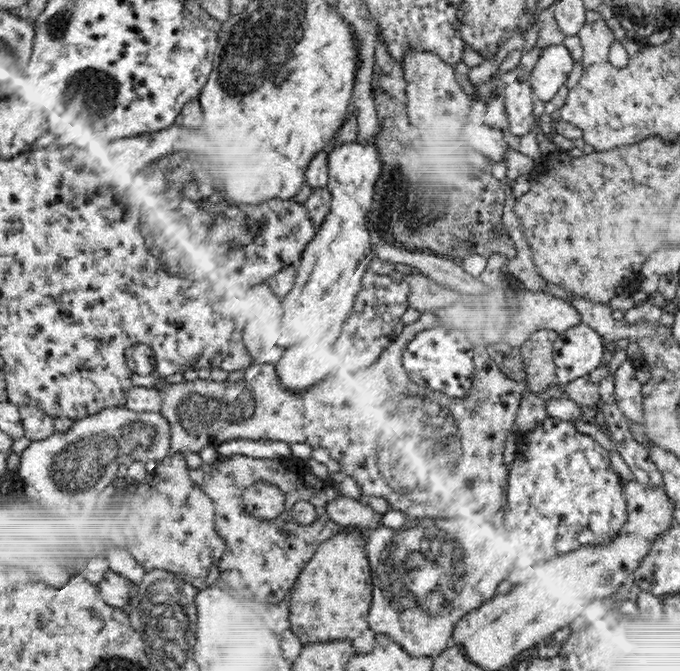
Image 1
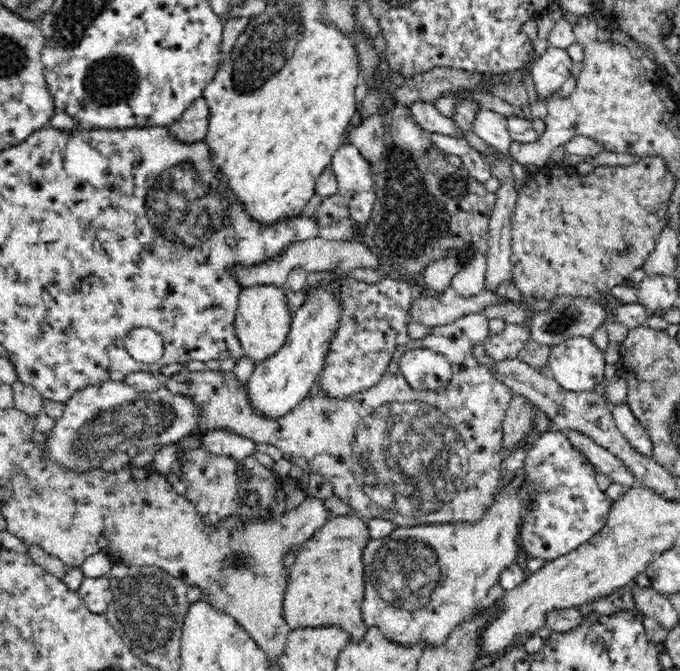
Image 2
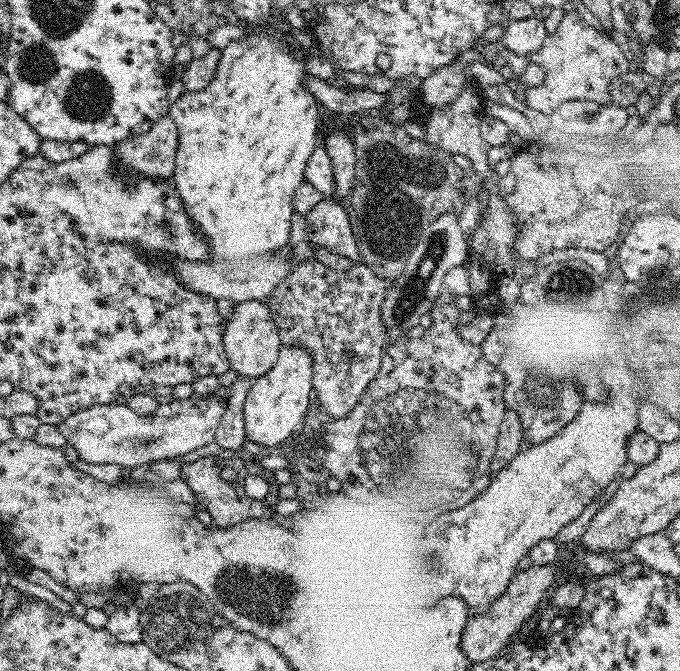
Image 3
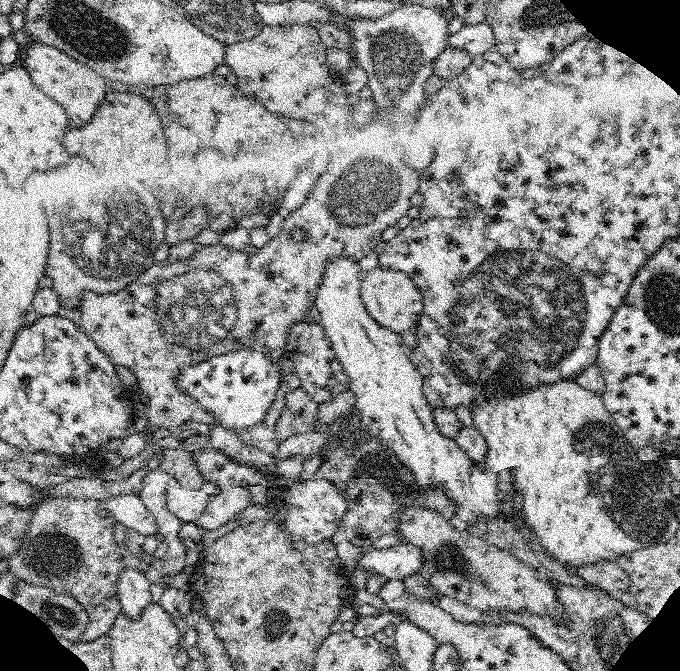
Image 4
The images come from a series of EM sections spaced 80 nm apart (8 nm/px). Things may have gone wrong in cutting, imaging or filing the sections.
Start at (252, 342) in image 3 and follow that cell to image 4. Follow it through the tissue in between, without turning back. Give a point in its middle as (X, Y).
(390, 298)

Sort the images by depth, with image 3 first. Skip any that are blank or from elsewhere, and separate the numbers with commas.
3, 2, 1, 4

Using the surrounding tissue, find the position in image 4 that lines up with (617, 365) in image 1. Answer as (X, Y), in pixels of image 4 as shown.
(150, 516)

